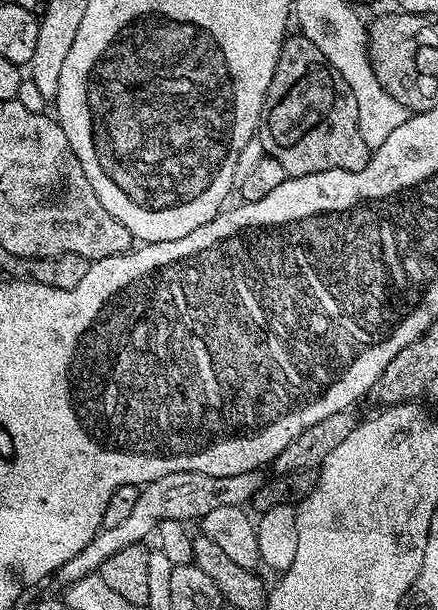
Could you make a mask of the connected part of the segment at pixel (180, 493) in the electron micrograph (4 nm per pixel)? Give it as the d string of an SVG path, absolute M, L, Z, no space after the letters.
M177 470L166 476L147 483L138 493L136 505L123 522L113 528L101 529L68 563L59 568L54 575L55 581L70 585L84 576L97 573L109 556L121 549L143 543L149 533L157 529L164 519L180 519L185 522L201 520L213 509L247 505L265 482L261 471L249 470L236 476L210 476L208 473Z

